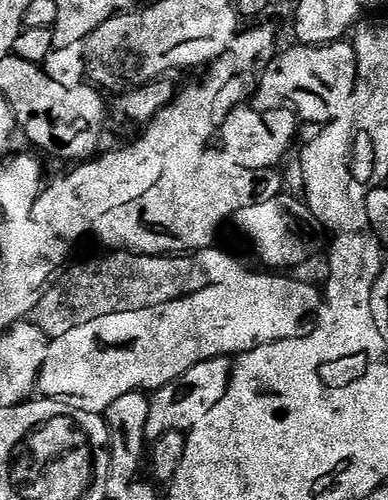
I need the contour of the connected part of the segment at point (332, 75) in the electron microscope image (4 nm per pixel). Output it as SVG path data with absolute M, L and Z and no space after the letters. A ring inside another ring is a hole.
M340 39L326 45L299 43L296 49L287 49L280 57L272 56L266 62L263 78L257 81L258 92L274 103L290 106L303 121L312 121L315 127L341 117L352 104L351 96L357 92L355 47L345 42Z

